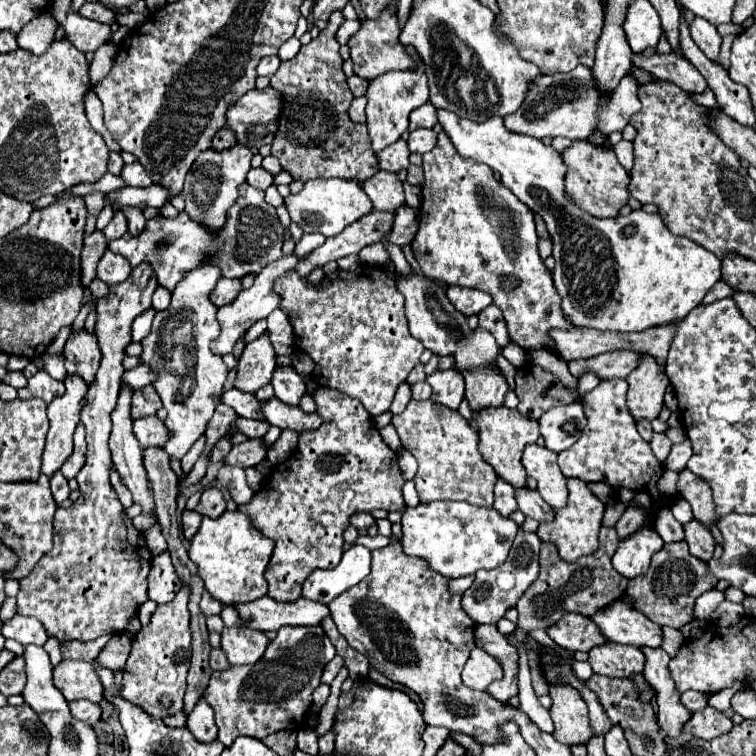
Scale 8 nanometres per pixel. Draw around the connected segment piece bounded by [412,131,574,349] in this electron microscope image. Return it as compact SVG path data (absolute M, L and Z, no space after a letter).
M442 131L438 133L438 145L430 151L430 153L424 153L422 155L422 169L424 169L424 185L422 185L422 207L420 207L420 227L418 227L418 233L412 241L412 253L416 257L416 261L420 263L422 271L432 277L432 279L438 279L438 281L444 281L446 285L460 285L460 287L474 287L474 289L482 289L486 293L492 295L494 299L494 305L502 309L504 313L504 319L506 319L506 325L508 325L508 333L510 333L510 339L528 349L538 349L538 347L546 347L546 349L552 349L552 339L548 337L548 329L552 327L574 327L570 321L564 321L564 315L560 315L560 295L556 293L554 285L552 285L552 273L544 267L544 261L540 259L538 255L538 235L536 235L536 229L534 229L534 213L508 189L504 187L492 173L492 169L488 165L482 165L482 163L476 163L472 159L466 159L466 157L460 157L460 153L456 153L456 147L452 145L450 137Z

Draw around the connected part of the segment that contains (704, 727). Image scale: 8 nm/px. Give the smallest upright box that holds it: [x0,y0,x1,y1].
[684,707,732,739]

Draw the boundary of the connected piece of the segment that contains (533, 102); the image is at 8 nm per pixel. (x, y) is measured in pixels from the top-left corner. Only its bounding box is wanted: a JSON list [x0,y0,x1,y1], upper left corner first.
[504,67,640,139]

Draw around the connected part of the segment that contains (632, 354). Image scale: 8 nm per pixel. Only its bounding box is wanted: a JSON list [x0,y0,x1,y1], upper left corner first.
[568,349,644,379]

